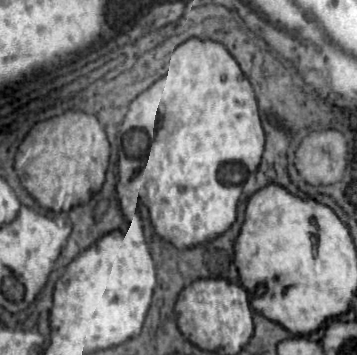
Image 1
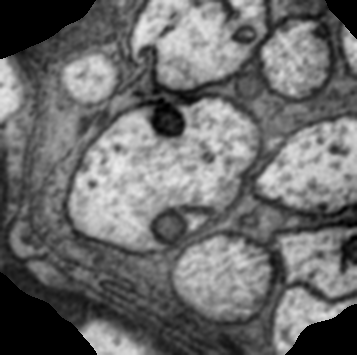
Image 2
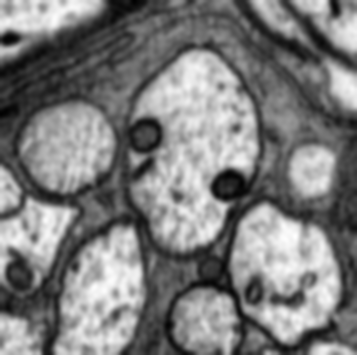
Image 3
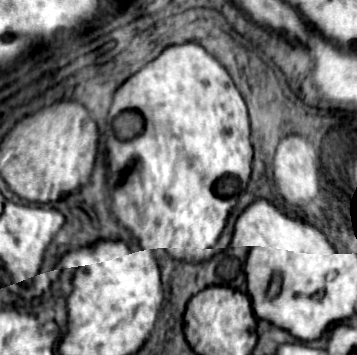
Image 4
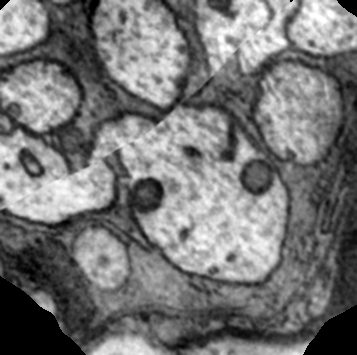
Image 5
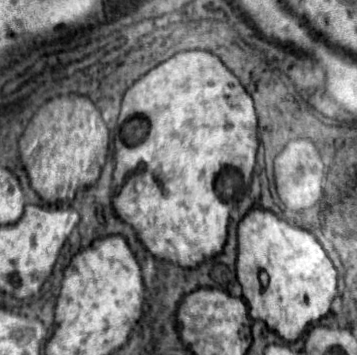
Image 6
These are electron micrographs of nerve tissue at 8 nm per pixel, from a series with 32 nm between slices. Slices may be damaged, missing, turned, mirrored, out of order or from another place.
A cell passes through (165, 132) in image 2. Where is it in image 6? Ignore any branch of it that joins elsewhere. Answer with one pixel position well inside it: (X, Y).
(177, 185)

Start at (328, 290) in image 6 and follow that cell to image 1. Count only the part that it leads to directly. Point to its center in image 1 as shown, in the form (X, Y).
(305, 258)

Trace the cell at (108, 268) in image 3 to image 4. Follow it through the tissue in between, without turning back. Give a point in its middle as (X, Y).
(119, 298)

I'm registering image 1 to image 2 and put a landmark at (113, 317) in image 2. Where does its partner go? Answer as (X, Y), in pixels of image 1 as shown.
(90, 47)

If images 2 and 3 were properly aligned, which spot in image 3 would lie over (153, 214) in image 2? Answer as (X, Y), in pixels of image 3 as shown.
(165, 128)

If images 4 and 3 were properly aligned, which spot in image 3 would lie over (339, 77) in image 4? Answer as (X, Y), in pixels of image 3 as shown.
(355, 89)

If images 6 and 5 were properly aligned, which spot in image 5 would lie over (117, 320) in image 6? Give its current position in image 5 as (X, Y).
(112, 36)

